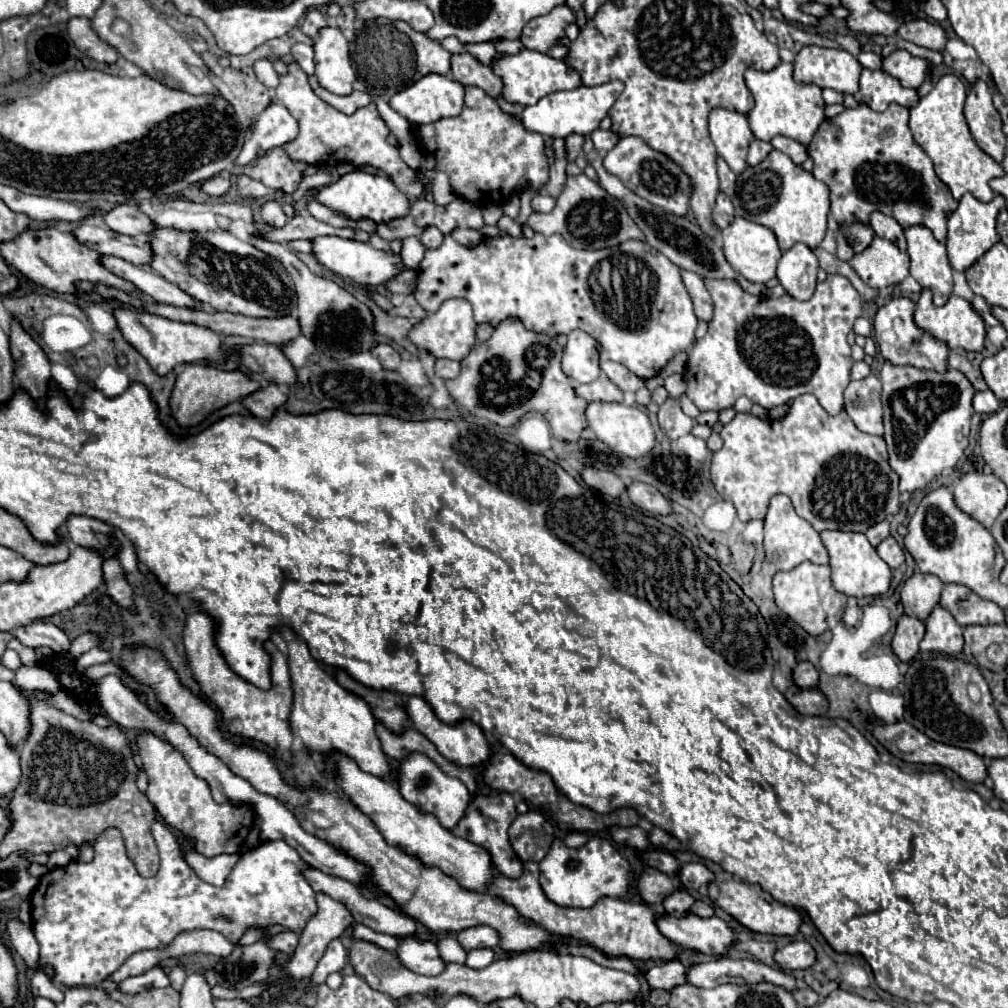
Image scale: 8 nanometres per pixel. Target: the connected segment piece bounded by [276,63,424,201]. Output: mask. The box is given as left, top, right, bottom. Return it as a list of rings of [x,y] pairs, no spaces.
[[[290,63],[288,65],[288,75],[280,77],[280,85],[276,89],[276,99],[282,103],[290,115],[300,123],[300,133],[292,143],[284,145],[284,151],[296,159],[296,161],[306,161],[310,165],[332,165],[334,161],[348,161],[354,165],[374,165],[382,169],[386,175],[390,175],[396,183],[396,187],[410,199],[416,201],[424,193],[424,185],[414,181],[416,171],[412,171],[398,155],[398,149],[388,145],[386,137],[390,133],[388,125],[382,121],[378,109],[374,103],[368,107],[358,109],[354,115],[344,115],[324,103],[318,95],[314,95],[312,87],[308,85],[306,73],[300,69],[300,65]]]

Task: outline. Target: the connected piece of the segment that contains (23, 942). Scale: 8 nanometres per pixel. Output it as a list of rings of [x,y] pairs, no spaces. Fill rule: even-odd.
[[[12,919],[12,921],[8,921],[8,935],[10,935],[10,941],[12,941],[14,949],[24,959],[26,967],[28,969],[38,969],[40,967],[40,961],[38,961],[40,949],[38,949],[38,943],[36,943],[36,937],[34,937],[32,929],[28,925],[22,925],[20,921]]]

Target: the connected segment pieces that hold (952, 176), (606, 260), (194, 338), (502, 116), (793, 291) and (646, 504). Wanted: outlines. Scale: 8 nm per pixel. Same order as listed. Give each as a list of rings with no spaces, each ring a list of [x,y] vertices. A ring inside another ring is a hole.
[[[944,75],[934,89],[920,99],[916,107],[910,109],[910,129],[916,145],[920,145],[934,163],[936,175],[950,187],[954,199],[960,199],[966,191],[972,193],[978,201],[990,201],[994,191],[988,181],[994,177],[1002,177],[1004,169],[998,161],[994,161],[988,153],[984,153],[970,135],[968,123],[964,119],[964,99],[966,87],[956,75]]]
[[[536,233],[532,239],[514,239],[510,235],[506,237],[496,237],[496,239],[484,239],[478,247],[470,249],[470,247],[462,247],[460,243],[456,243],[450,235],[444,237],[442,245],[438,249],[432,249],[432,251],[426,251],[424,253],[424,259],[418,267],[418,285],[416,285],[416,291],[414,291],[414,297],[418,299],[418,303],[428,311],[428,313],[434,313],[440,309],[440,305],[448,299],[456,299],[456,297],[462,297],[466,301],[470,301],[472,309],[474,309],[474,319],[476,323],[488,323],[492,327],[496,327],[500,321],[508,319],[508,317],[516,317],[524,323],[524,327],[528,331],[534,331],[534,333],[544,333],[548,337],[556,337],[556,335],[568,335],[572,329],[582,329],[586,331],[588,335],[592,335],[598,343],[600,343],[600,357],[602,359],[610,359],[610,361],[616,361],[616,363],[622,363],[626,365],[634,375],[638,375],[640,379],[650,379],[650,377],[656,377],[664,367],[666,363],[680,351],[686,351],[688,347],[692,347],[694,343],[694,331],[696,331],[696,325],[698,325],[698,319],[692,311],[692,301],[688,297],[688,291],[684,289],[684,283],[680,281],[680,267],[672,265],[672,261],[668,261],[668,257],[664,257],[662,253],[656,253],[656,249],[652,249],[648,243],[642,243],[642,241],[626,241],[624,245],[618,245],[618,247],[612,247],[612,249],[598,249],[598,251],[588,251],[588,249],[574,249],[570,247],[564,237],[560,235],[542,235],[542,233]]]
[[[116,309],[114,315],[118,319],[118,327],[124,339],[150,363],[150,367],[158,375],[170,373],[180,363],[208,361],[210,365],[216,365],[216,363],[224,363],[228,357],[228,351],[222,343],[222,335],[212,329],[206,329],[194,323],[170,321],[160,315],[140,313],[140,311],[130,311],[130,309]]]
[[[466,87],[464,109],[458,117],[440,119],[416,129],[420,151],[428,151],[436,159],[436,171],[450,177],[450,185],[460,199],[480,207],[506,203],[514,193],[526,189],[542,189],[548,183],[548,157],[544,153],[544,137],[528,133],[516,115],[504,113],[498,103],[480,87]]]
[[[796,243],[792,249],[782,253],[776,277],[790,297],[808,301],[816,289],[816,273],[818,257],[808,245]]]
[[[632,483],[626,491],[628,491],[630,501],[640,509],[646,509],[654,515],[670,515],[672,513],[670,501],[658,489],[652,489],[652,485]]]

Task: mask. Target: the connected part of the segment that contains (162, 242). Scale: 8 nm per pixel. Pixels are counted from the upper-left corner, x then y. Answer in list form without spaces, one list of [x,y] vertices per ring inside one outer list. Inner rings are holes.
[[[160,227],[152,235],[152,249],[156,249],[156,261],[152,261],[150,269],[196,297],[196,301],[210,305],[214,311],[260,319],[294,313],[296,289],[284,265],[228,231],[182,233],[170,227]]]

